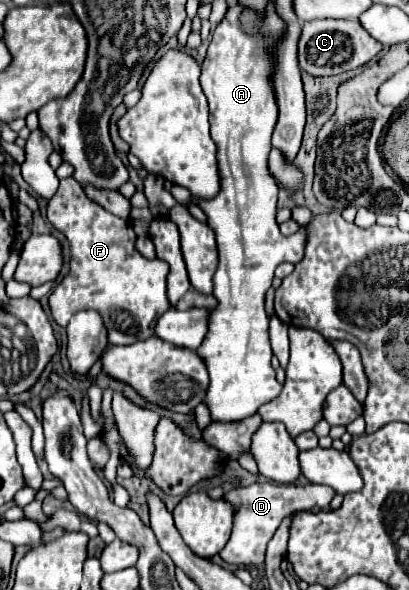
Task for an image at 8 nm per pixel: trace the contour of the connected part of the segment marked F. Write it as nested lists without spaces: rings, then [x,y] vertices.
[[[65,178],[61,180],[59,194],[53,196],[47,204],[47,220],[51,226],[61,232],[69,242],[69,274],[53,288],[49,296],[49,308],[51,316],[59,326],[67,326],[71,316],[81,310],[95,310],[101,314],[103,324],[107,328],[107,340],[109,344],[135,344],[139,340],[147,340],[153,336],[155,322],[163,312],[169,310],[167,302],[167,290],[165,290],[165,276],[167,276],[167,262],[155,258],[149,260],[135,248],[135,232],[131,222],[123,222],[121,218],[115,218],[113,214],[107,214],[95,200],[91,200],[83,188],[73,180]]]

